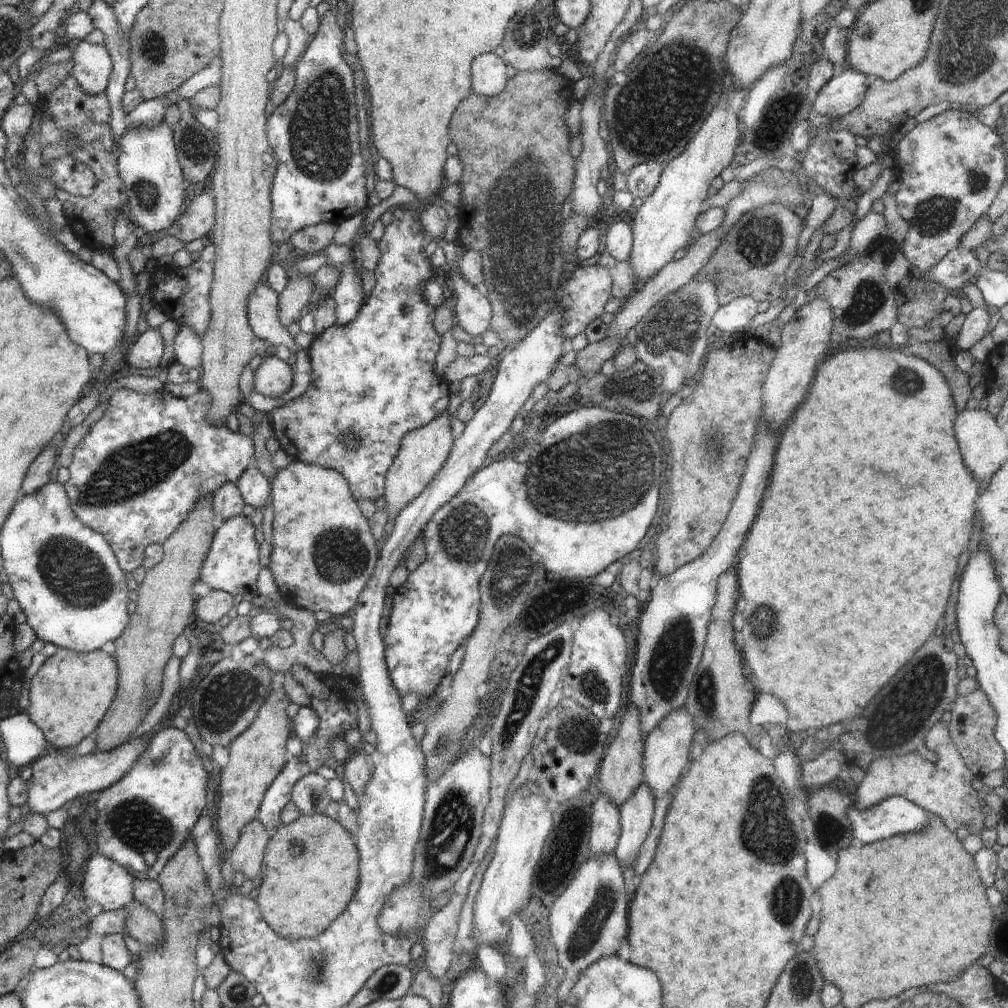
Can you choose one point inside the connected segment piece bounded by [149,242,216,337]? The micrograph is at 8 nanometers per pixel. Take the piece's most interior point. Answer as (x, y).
(182, 294)

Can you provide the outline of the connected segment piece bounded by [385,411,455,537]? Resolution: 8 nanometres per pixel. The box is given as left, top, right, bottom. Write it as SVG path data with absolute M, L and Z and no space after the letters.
M445 411L430 424L404 436L396 459L385 475L385 509L387 510L385 532L387 537L394 532L395 519L400 515L400 512L420 496L448 460L455 442L449 419L449 414Z

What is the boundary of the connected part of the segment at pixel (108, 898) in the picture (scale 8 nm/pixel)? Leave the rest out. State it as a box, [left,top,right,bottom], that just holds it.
[82,852,135,912]

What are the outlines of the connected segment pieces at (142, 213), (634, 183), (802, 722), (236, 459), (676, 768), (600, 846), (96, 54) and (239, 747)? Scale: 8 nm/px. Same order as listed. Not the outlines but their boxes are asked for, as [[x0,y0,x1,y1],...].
[[116,121,189,231],[627,161,663,198],[732,342,983,733],[64,388,255,573],[642,707,696,799],[590,793,620,856],[72,40,112,94],[215,688,292,856]]

